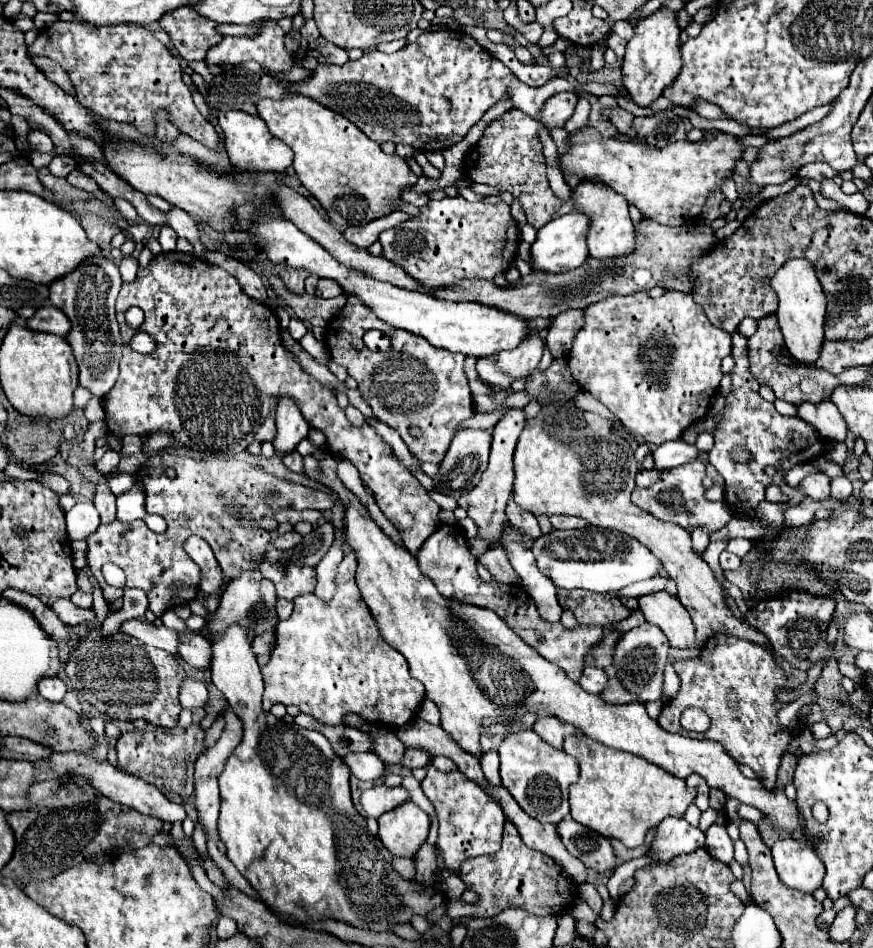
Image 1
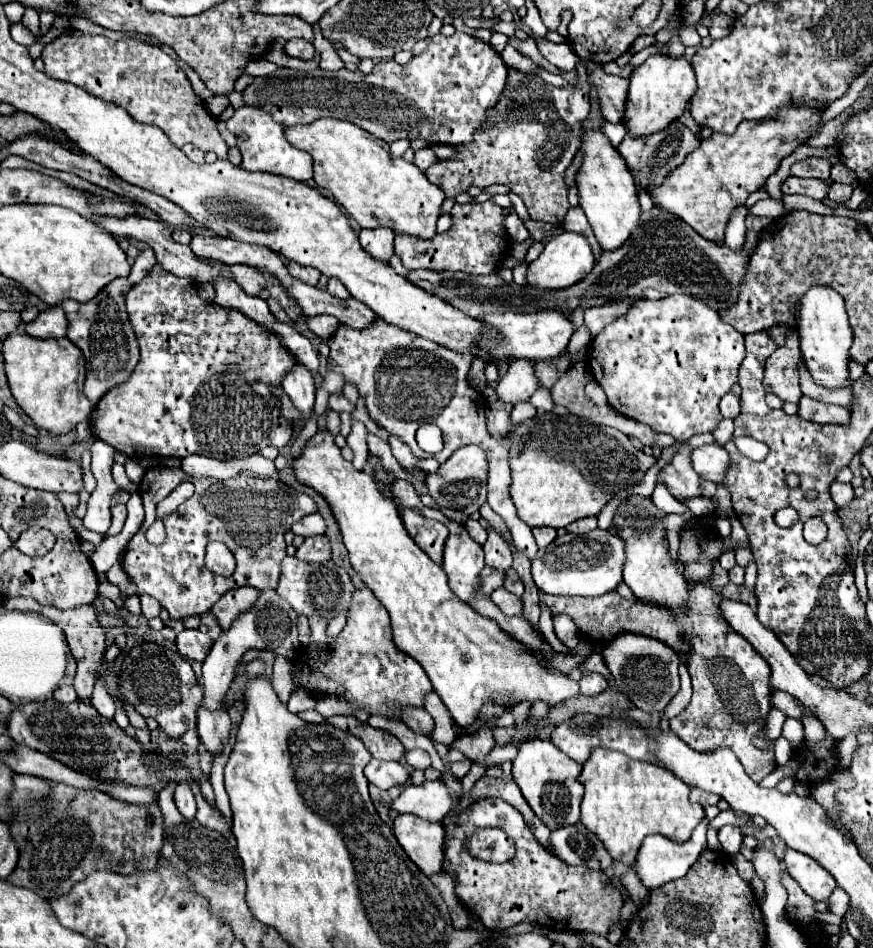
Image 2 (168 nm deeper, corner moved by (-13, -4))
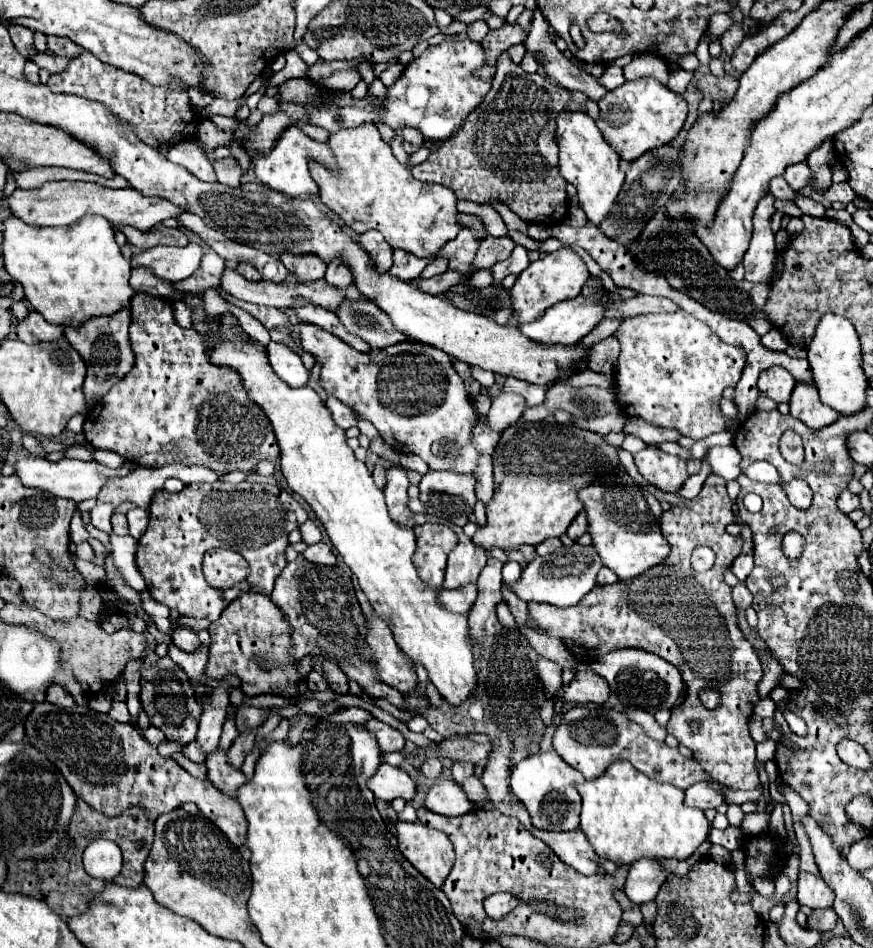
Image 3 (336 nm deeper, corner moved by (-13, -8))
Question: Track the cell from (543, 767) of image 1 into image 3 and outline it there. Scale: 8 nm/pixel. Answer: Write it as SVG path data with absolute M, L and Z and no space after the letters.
M556 751L536 753L520 761L512 769L512 791L524 803L530 813L532 825L546 831L574 831L580 825L580 795L576 783L582 783L584 775L570 767Z

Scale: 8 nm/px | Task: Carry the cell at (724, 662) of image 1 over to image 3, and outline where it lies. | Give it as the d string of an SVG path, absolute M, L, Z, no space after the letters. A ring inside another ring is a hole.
M708 475L708 479L702 485L702 491L686 501L686 505L670 507L664 511L660 517L660 531L664 539L668 539L670 545L670 555L664 559L664 563L658 563L652 567L652 571L646 571L644 575L638 575L630 583L616 581L612 585L598 585L594 587L580 603L572 607L554 607L550 603L528 603L528 621L526 627L530 629L542 629L544 633L558 637L574 655L578 661L592 661L596 655L606 655L608 651L614 649L644 649L650 651L664 661L676 665L676 669L682 673L682 679L688 687L686 699L680 707L672 709L672 717L668 721L668 733L678 739L680 745L688 747L694 753L694 759L708 771L718 783L732 787L732 789L756 789L760 785L758 771L754 767L754 741L748 733L748 723L752 709L756 701L760 699L756 695L756 683L762 679L762 665L758 661L758 655L750 641L742 635L736 619L736 607L732 603L732 589L724 581L724 573L730 569L732 561L742 553L742 537L732 537L726 533L726 527L734 523L734 513L732 513L732 499L726 493L726 481L720 479L718 475ZM706 545L716 553L716 563L710 571L698 573L690 565L690 555L696 547ZM704 687L714 687L722 695L722 703L710 711L706 709L700 699L698 691ZM698 719L700 729L694 733L690 729L690 721Z

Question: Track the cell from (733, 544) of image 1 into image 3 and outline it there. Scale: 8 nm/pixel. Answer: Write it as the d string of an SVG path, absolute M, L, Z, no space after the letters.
M742 553L742 555L734 561L734 565L732 565L732 573L734 573L740 581L744 581L744 579L750 575L752 567L754 567L752 555L744 555L744 553Z

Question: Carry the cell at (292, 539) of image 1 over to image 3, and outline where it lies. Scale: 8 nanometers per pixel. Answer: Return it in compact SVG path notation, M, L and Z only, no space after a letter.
M316 543L316 545L310 545L306 551L304 551L304 557L312 563L318 563L318 565L336 565L336 555L332 553L332 549L326 545L326 543Z

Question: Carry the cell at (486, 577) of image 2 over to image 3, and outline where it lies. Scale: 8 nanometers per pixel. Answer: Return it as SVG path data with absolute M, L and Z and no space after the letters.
M464 585L460 589L440 589L438 591L438 601L444 609L452 611L452 613L460 613L466 615L470 611L470 607L476 601L476 585Z

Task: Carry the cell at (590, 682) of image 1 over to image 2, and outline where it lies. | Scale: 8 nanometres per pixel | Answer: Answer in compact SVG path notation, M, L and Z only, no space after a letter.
M584 671L584 677L580 679L580 691L584 695L598 695L602 691L608 689L608 681L600 675L600 673L590 673L590 671Z

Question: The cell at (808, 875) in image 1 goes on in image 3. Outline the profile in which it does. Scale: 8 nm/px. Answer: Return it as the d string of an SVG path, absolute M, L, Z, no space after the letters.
M810 873L798 875L798 903L810 909L828 909L834 903L834 893L822 877Z

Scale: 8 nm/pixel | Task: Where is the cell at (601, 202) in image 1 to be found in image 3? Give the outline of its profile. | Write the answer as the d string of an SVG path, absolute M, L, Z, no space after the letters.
M562 111L556 121L556 143L558 143L558 169L560 175L578 189L578 201L582 199L582 209L590 223L600 225L602 219L614 207L614 201L622 189L624 173L620 171L618 153L606 143L594 119L582 111Z

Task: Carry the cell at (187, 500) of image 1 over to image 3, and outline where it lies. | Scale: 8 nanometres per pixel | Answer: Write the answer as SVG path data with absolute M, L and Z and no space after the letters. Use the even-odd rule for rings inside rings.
M192 483L180 493L156 491L150 505L148 531L138 541L138 569L146 579L150 595L178 609L188 617L206 617L216 621L220 613L242 593L270 595L274 579L286 565L284 551L288 547L288 533L308 519L302 505L274 483ZM212 547L226 547L238 551L250 563L250 575L228 591L213 589L202 572L204 553Z

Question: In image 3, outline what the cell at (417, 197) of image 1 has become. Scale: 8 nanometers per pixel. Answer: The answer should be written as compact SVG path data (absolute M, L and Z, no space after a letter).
M502 53L498 59L496 79L480 107L468 115L464 127L456 131L456 135L444 145L430 153L430 157L412 167L412 175L418 181L440 183L456 193L458 199L474 201L474 203L492 203L500 201L510 211L514 211L526 223L540 223L544 227L560 225L566 219L566 181L558 171L558 145L556 145L556 117L568 107L572 93L554 85L550 79L538 73L524 73L520 65L508 59L508 53Z

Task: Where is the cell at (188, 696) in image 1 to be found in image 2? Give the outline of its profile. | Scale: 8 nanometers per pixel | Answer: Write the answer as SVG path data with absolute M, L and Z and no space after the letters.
M204 705L198 709L198 735L210 753L218 753L222 743L228 741L230 735L230 717L228 711L216 709L208 711Z

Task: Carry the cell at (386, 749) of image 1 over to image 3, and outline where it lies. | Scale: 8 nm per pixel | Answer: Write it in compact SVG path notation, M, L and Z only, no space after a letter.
M428 757L428 759L422 763L420 771L422 771L428 779L438 779L438 777L442 775L442 763L440 763L438 757Z

